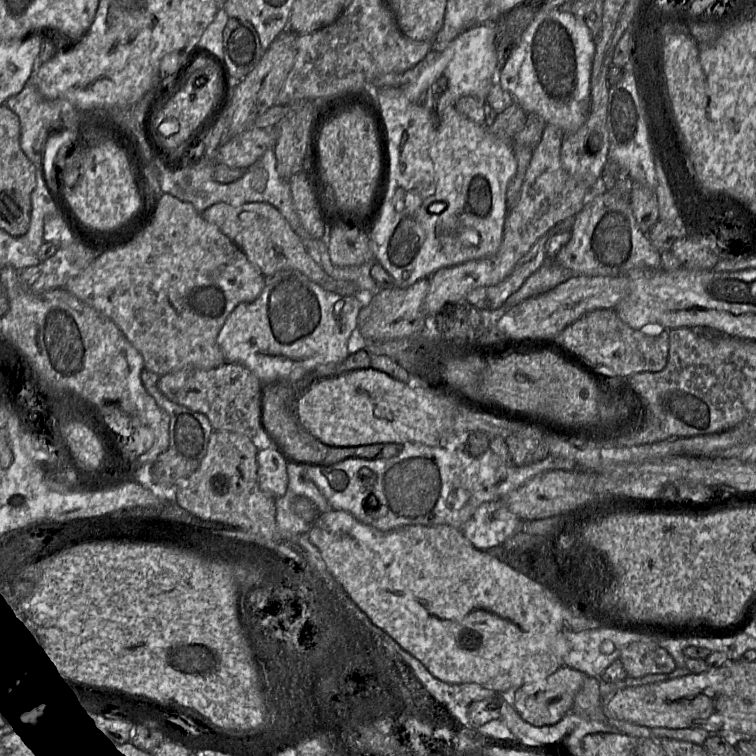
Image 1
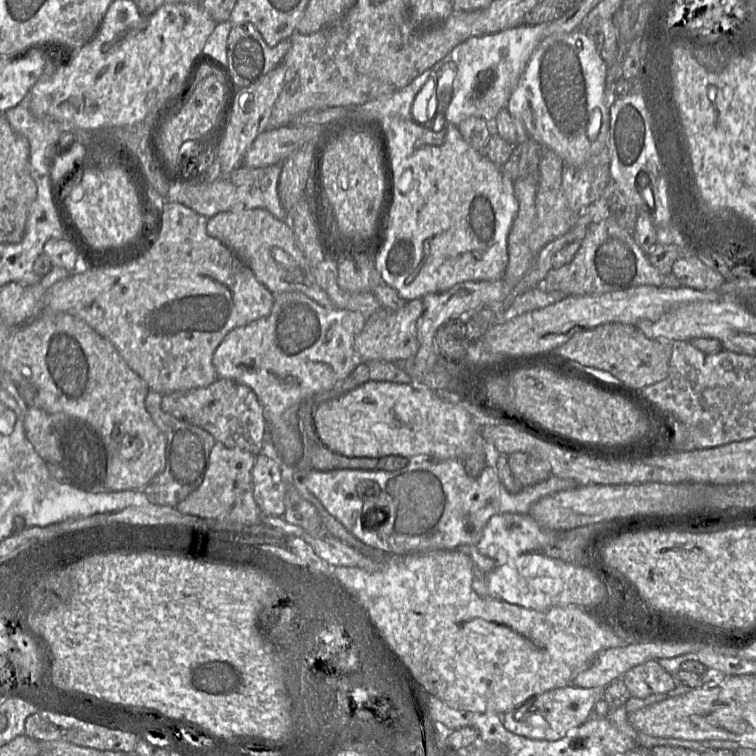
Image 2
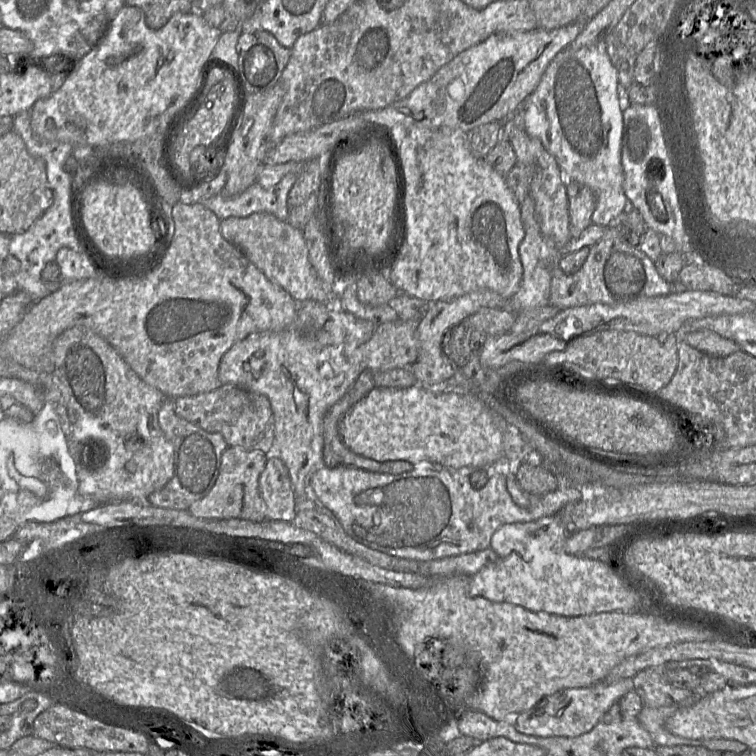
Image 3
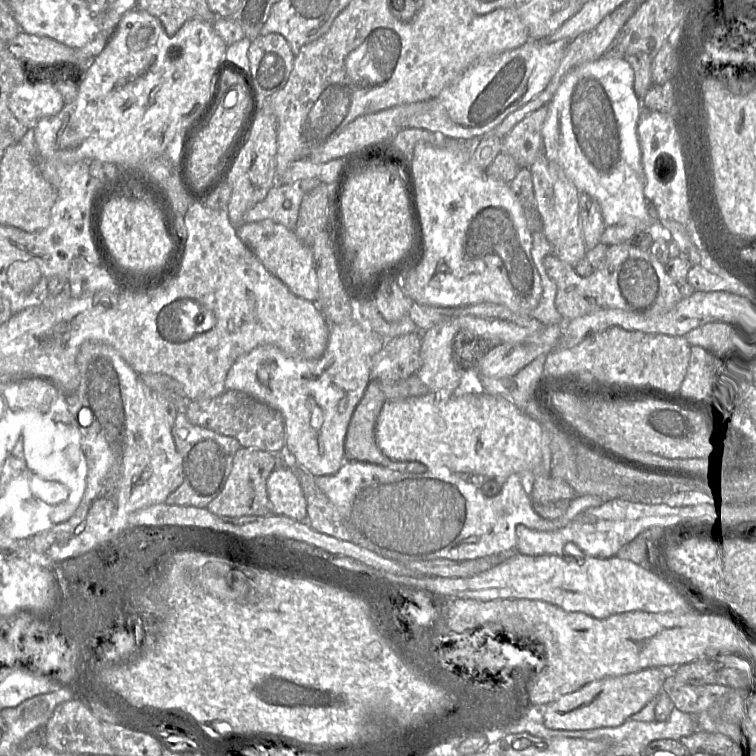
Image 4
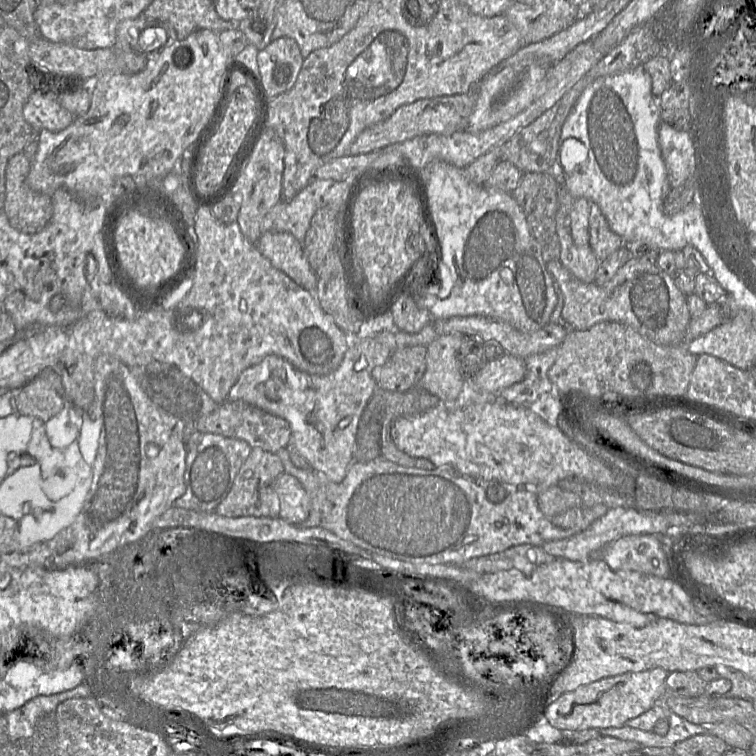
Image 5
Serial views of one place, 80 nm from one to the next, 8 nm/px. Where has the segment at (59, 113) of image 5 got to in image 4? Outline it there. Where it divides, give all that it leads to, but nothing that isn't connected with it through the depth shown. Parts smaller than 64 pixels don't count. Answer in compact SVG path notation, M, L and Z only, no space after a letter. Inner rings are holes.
M31 81L17 86L10 94L8 107L17 120L34 128L45 117L58 114L65 102L52 82Z

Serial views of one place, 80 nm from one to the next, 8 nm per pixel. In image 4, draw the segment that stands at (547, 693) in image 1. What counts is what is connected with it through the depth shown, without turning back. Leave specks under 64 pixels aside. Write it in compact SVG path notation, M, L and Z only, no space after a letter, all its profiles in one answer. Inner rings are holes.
M648 668L592 681L548 703L544 724L554 730L586 730L619 726L659 694L665 679L665 671L661 668Z

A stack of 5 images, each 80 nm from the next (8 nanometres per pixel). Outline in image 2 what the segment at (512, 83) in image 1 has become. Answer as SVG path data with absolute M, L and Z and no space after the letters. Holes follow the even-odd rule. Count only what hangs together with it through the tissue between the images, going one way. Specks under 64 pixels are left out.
M581 29L549 35L535 48L507 109L521 121L531 138L556 153L563 164L609 164L607 70L608 64L595 42Z

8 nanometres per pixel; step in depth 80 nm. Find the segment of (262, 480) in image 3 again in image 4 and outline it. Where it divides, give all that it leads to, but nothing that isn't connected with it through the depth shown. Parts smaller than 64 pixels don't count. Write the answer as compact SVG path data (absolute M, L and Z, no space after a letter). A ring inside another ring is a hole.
M279 465L274 469L266 486L274 514L306 521L307 501L298 478L288 467Z

